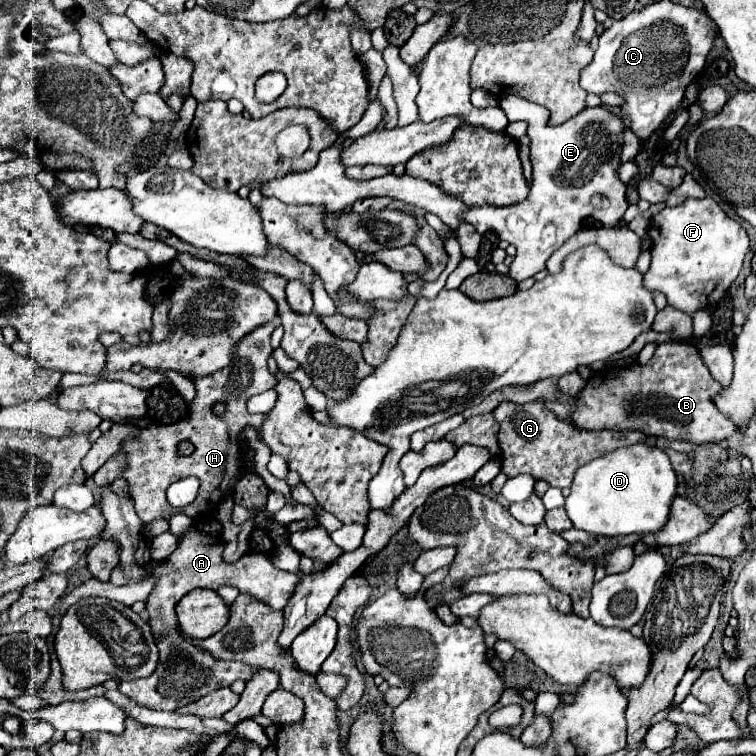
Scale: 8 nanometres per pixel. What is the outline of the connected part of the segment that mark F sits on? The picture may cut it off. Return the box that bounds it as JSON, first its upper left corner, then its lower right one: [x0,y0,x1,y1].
[644,197,750,313]

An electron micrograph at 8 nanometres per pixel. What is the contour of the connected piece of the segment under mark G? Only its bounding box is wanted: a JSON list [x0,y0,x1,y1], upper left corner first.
[494,401,646,487]

